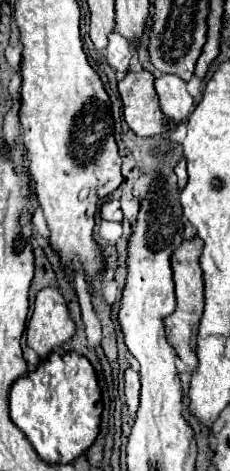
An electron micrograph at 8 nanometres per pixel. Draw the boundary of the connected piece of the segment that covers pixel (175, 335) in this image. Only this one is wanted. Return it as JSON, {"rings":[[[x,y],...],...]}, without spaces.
{"rings":[[[194,237],[188,241],[182,241],[172,257],[172,271],[174,271],[174,285],[176,285],[176,311],[172,315],[168,315],[164,319],[164,327],[166,327],[166,339],[172,345],[172,349],[176,351],[178,359],[192,371],[196,367],[196,333],[198,333],[198,321],[202,317],[202,309],[204,309],[204,281],[202,281],[202,271],[198,265],[198,257],[202,251],[202,239]]]}

